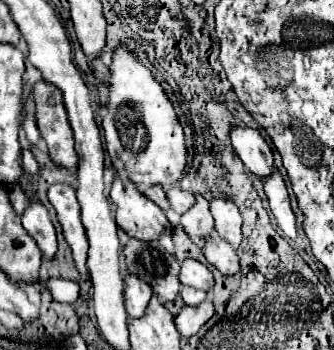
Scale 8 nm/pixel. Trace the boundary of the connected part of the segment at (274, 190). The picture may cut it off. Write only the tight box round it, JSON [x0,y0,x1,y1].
[263,169,297,239]

